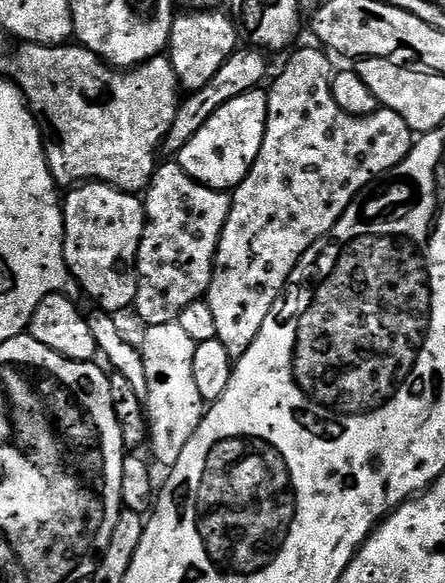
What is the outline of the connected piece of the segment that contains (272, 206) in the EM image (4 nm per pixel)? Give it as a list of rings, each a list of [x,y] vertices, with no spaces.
[[[295,49],[286,67],[279,72],[278,79],[269,83],[264,144],[246,179],[232,191],[228,220],[218,240],[212,280],[204,301],[212,310],[216,338],[226,345],[228,356],[235,360],[248,352],[260,328],[264,328],[264,320],[268,312],[272,312],[272,304],[276,304],[286,289],[286,281],[304,252],[330,233],[340,216],[344,216],[348,204],[365,191],[368,183],[399,166],[416,141],[414,131],[396,112],[380,108],[367,118],[357,118],[341,110],[330,94],[332,69],[326,59],[327,51],[317,49]]]

